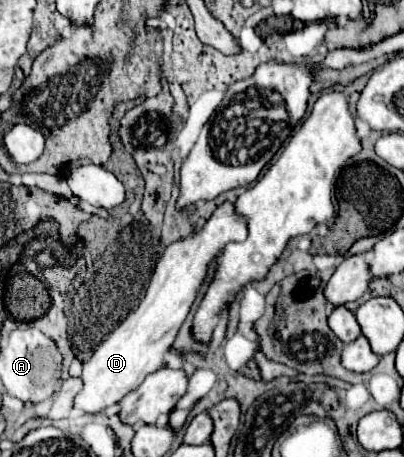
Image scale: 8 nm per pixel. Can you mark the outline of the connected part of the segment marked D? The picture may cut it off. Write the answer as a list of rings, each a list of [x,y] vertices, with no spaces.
[[[223,204],[197,234],[167,246],[156,264],[155,274],[141,304],[109,334],[101,346],[97,346],[93,356],[83,362],[83,388],[75,396],[73,408],[83,414],[107,410],[125,394],[137,390],[147,374],[157,372],[163,366],[163,356],[173,344],[181,324],[189,314],[193,298],[205,280],[209,260],[217,258],[219,250],[223,250],[227,242],[243,238],[247,238],[247,226],[243,226],[243,218],[233,212],[233,204]]]

